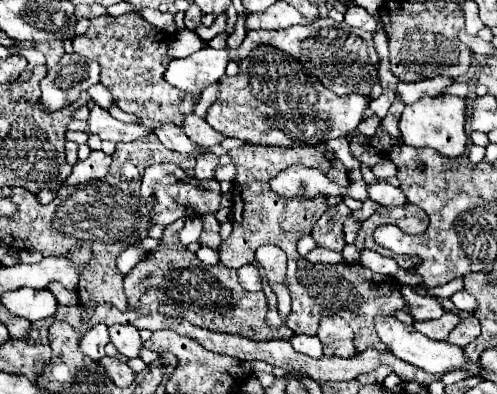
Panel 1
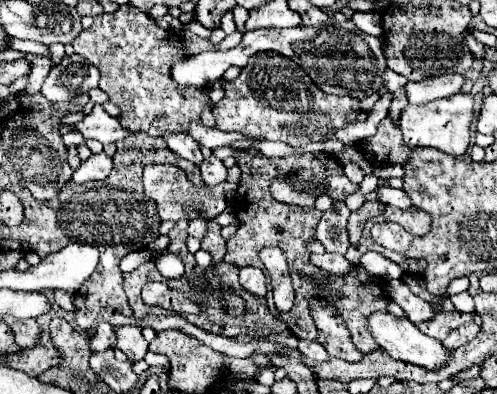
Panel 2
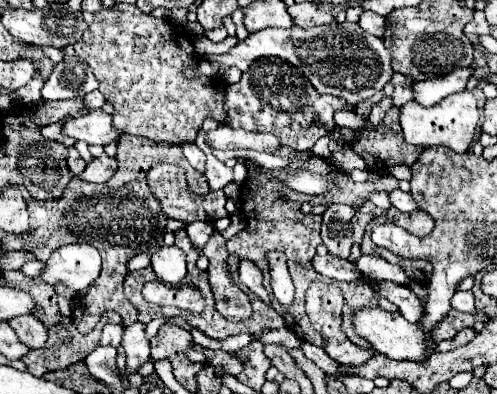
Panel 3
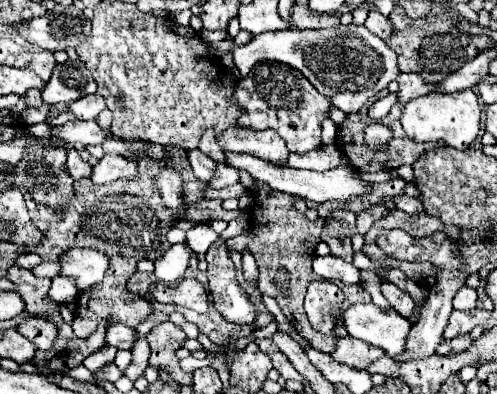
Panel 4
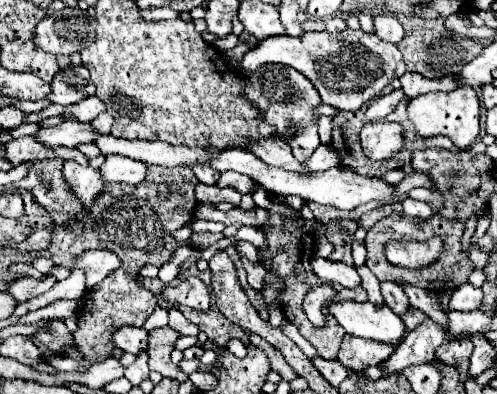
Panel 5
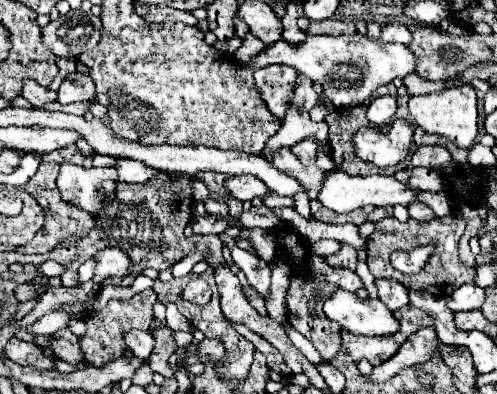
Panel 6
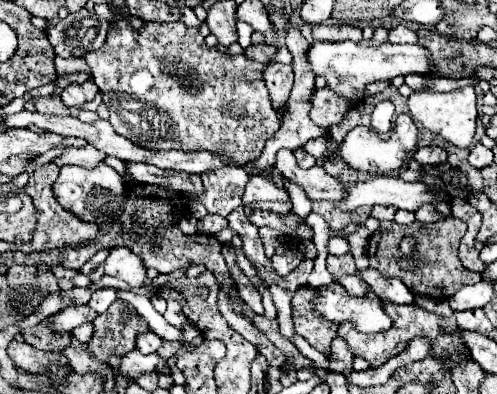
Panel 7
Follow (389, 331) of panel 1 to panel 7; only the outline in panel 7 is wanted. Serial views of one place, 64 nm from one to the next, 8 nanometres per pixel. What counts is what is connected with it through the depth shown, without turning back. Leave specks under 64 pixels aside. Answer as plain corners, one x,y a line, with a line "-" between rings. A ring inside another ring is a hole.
338,282
322,288
314,300
314,308
326,320
332,320
336,324
350,322
358,332
364,334
386,332
392,328
392,320
378,298
350,296

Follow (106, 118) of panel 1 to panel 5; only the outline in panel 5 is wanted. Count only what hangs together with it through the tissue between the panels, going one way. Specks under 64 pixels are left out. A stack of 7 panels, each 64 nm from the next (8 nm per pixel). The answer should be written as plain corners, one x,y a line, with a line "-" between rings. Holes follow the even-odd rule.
68,120
60,126
54,128
42,128
36,138
38,142
44,142
48,146
80,146
86,142
94,142
98,132
94,130
92,124
84,124
78,120

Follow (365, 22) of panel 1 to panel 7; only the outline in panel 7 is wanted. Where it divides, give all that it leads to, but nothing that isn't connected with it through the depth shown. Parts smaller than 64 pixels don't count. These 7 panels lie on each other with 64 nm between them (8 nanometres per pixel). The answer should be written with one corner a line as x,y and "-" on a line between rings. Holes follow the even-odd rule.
396,26
388,32
388,42
394,44
416,44
416,32
408,30
406,26

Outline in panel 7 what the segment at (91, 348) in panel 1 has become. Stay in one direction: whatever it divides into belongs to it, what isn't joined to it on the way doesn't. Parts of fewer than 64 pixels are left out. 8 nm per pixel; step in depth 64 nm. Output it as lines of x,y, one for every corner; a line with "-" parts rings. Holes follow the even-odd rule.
152,330
146,334
136,334
136,350
142,354
152,354
158,350
158,346
162,344
162,338
156,336

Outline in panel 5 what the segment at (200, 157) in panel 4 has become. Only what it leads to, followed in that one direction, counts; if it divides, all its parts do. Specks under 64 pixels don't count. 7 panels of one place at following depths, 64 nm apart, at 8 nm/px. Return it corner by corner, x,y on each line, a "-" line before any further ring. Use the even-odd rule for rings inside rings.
196,164
196,168
192,168
196,178
204,184
216,184
216,180
220,178
220,172
214,172
212,168
208,168
208,164

